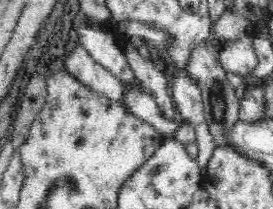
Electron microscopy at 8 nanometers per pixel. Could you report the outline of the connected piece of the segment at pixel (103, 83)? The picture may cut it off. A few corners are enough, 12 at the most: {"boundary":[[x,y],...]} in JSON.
{"boundary":[[78,43],[63,67],[83,87],[123,104],[126,85]]}

